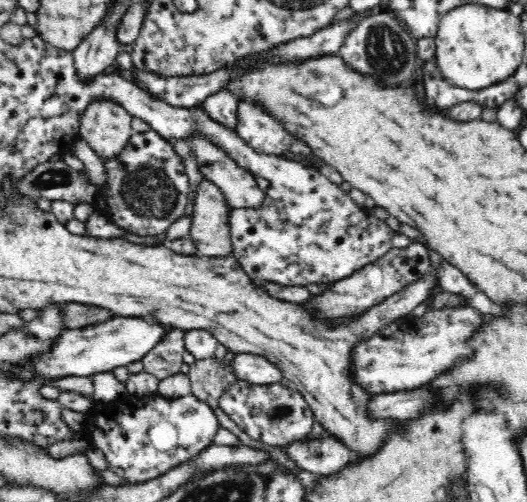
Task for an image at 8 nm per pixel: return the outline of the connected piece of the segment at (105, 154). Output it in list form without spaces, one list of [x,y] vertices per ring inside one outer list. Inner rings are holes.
[[[94,98],[83,111],[79,138],[84,139],[102,160],[116,157],[132,134],[132,114],[112,98]]]

